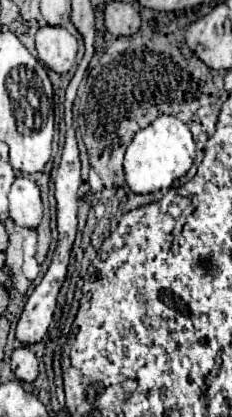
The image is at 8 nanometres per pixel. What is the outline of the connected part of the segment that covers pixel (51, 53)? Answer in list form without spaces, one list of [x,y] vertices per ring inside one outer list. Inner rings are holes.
[[[41,27],[35,37],[39,59],[55,73],[67,73],[77,57],[77,39],[63,27]]]

